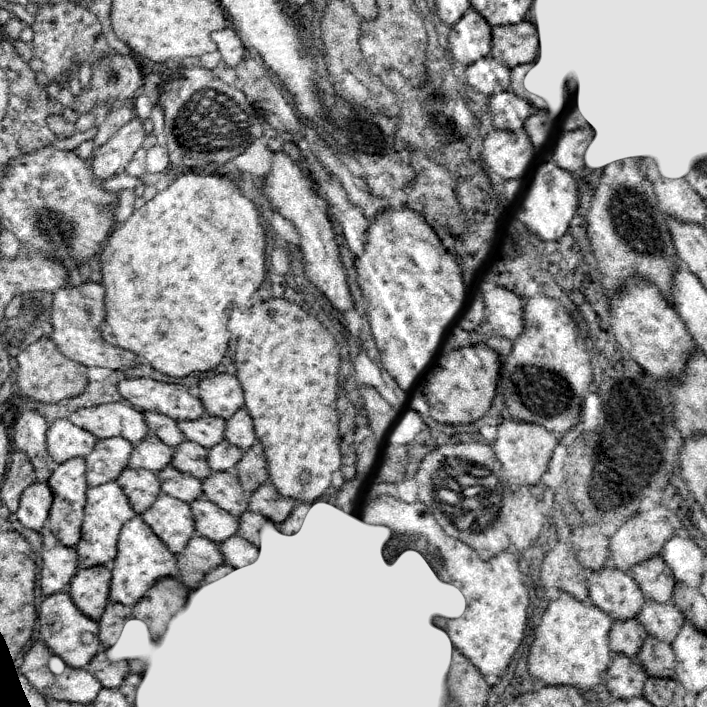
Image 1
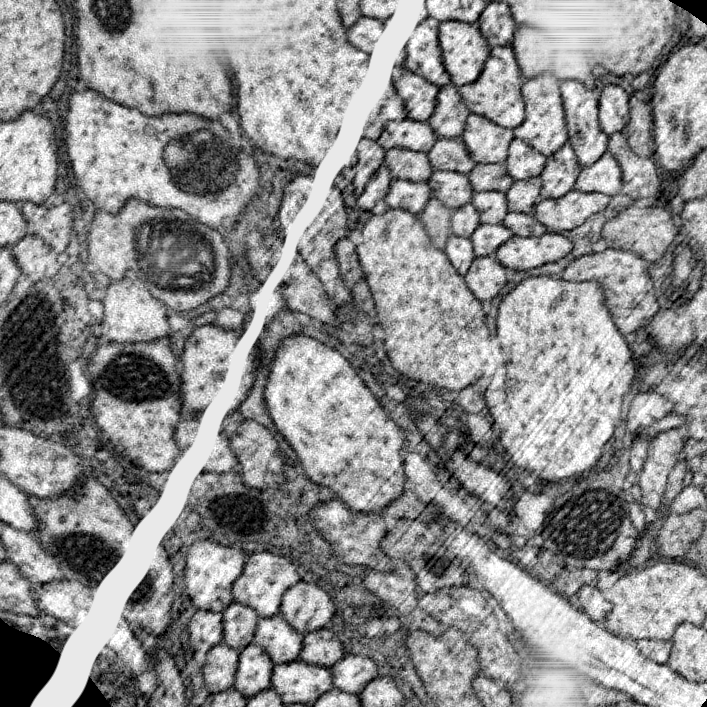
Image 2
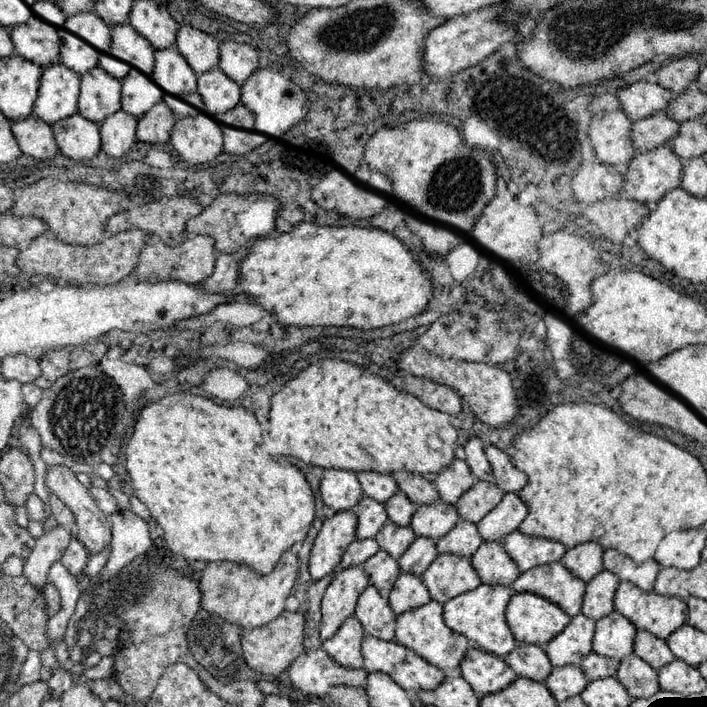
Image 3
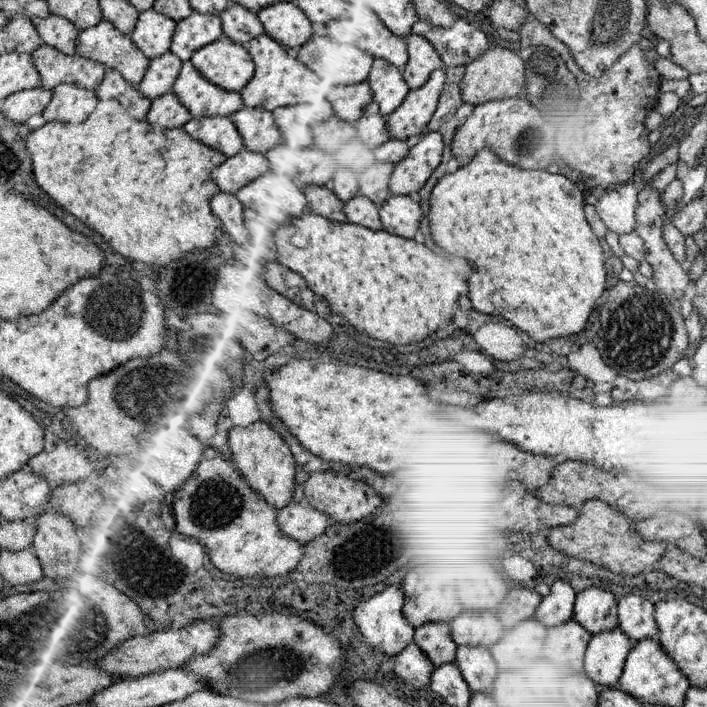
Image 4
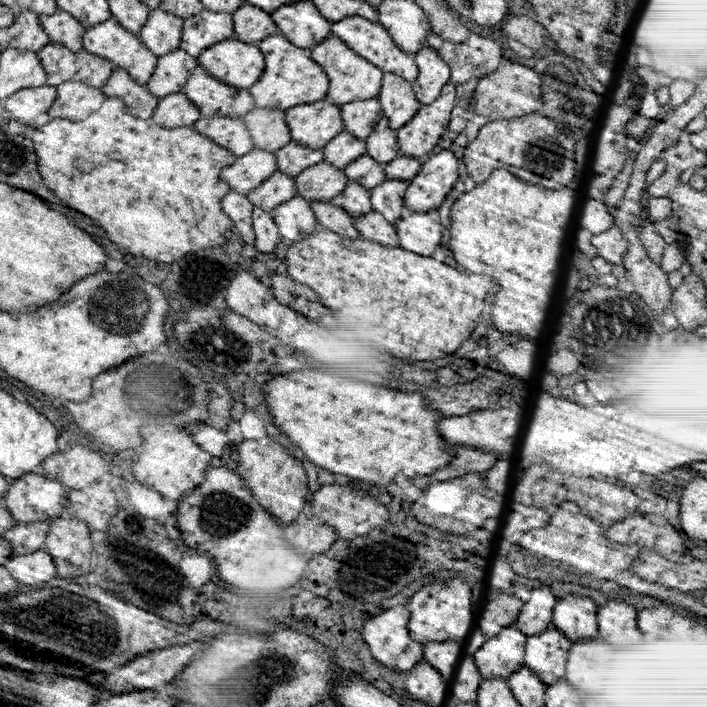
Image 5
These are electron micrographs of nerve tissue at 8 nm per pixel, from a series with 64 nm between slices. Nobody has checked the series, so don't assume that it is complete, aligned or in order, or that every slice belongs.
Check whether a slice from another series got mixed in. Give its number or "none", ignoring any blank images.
none

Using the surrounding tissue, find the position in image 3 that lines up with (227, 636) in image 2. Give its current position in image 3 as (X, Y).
(219, 80)

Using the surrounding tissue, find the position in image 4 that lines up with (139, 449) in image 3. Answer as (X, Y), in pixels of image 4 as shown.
(589, 289)

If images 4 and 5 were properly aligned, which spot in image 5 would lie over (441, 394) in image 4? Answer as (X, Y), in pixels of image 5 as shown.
(455, 406)

